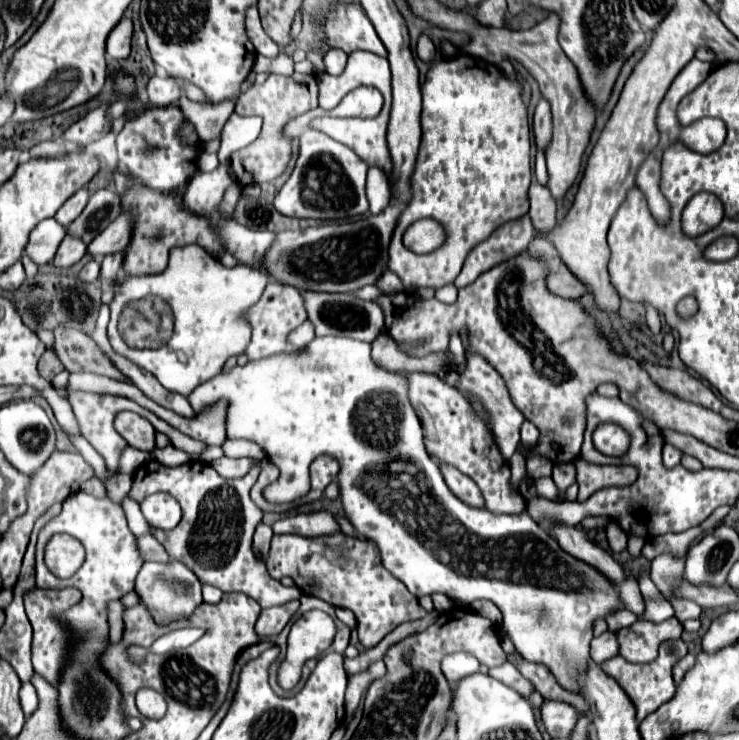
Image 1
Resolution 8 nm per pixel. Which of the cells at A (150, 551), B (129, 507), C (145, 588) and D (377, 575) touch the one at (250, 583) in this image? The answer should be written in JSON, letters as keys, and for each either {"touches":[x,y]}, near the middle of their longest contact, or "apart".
{"A":{"touches":[162,546]},"B":{"touches":[133,498]},"C":{"touches":[189,569]},"D":{"touches":[269,573]}}

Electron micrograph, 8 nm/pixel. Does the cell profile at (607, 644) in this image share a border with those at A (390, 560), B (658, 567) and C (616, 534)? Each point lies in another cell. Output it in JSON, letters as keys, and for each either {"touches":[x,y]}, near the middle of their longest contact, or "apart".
{"A":{"touches":[589,649]},"B":"apart","C":"apart"}

